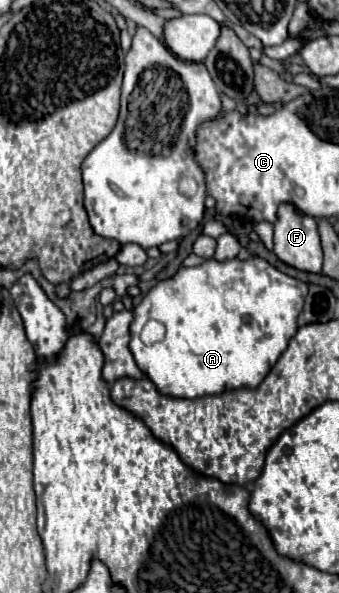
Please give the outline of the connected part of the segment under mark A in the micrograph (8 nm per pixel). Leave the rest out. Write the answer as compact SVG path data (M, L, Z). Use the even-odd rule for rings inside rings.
M256 255L246 261L240 261L238 257L216 261L212 257L196 267L180 267L176 275L152 287L144 295L142 303L134 307L130 351L138 367L154 381L160 393L170 397L196 399L202 395L216 395L226 389L258 387L286 349L290 337L294 337L298 331L296 321L302 311L306 293L308 285L304 281L278 271L266 259ZM148 319L156 319L166 325L164 341L154 345L144 345L140 341L140 331Z

